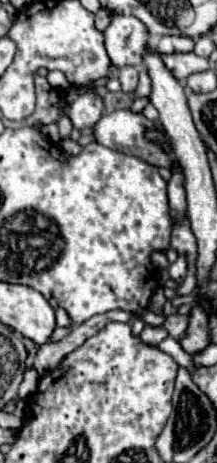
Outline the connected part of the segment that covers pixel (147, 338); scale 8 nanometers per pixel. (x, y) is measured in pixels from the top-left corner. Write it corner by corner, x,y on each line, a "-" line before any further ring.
145,325
143,333
141,333
141,341
147,343
147,345
159,345
165,337
167,337
167,331
163,327
161,329
155,329
155,327

